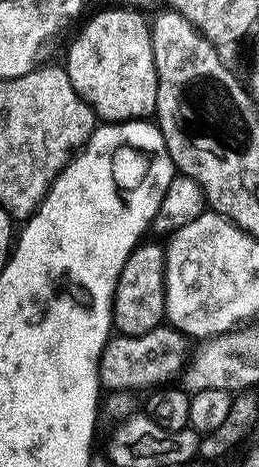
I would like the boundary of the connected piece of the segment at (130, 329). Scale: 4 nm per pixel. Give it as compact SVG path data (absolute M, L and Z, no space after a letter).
M147 240L132 250L119 277L115 289L113 326L120 335L136 338L156 330L167 311L167 255L162 245Z

